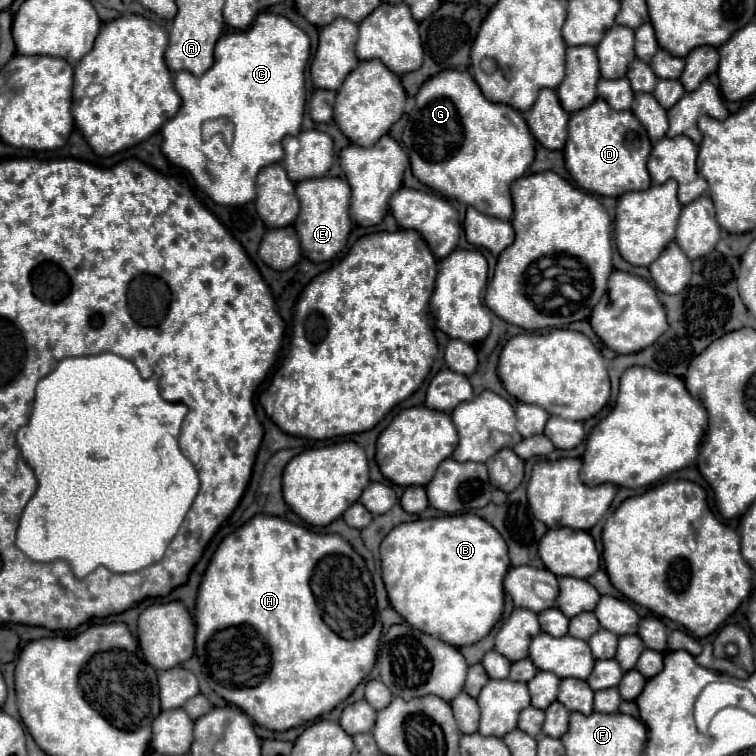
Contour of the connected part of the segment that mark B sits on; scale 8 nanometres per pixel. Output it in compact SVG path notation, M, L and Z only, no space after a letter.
M461 513L401 523L381 543L381 571L391 607L413 627L455 647L483 639L503 613L507 543L485 519Z

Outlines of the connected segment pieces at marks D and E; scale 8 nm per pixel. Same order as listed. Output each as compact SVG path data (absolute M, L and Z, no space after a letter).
M603 99L593 101L587 109L573 113L569 119L565 165L575 183L589 193L619 197L629 191L651 187L651 177L647 179L649 153L651 141L635 115L631 111L615 111Z
M339 177L307 179L297 183L297 197L301 203L301 211L295 221L295 231L299 233L305 257L313 263L331 261L339 251L345 249L347 237L353 227L349 216L351 189L348 182Z

